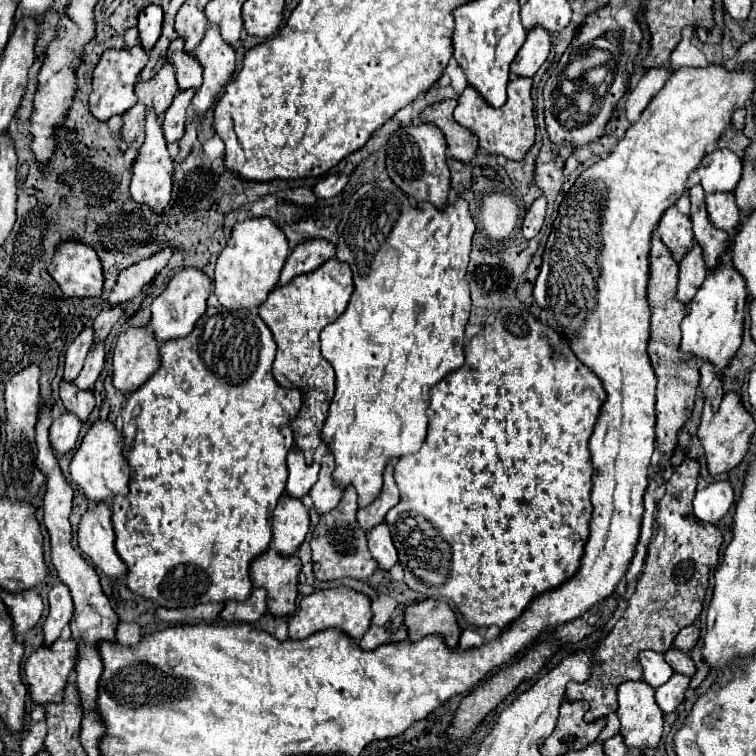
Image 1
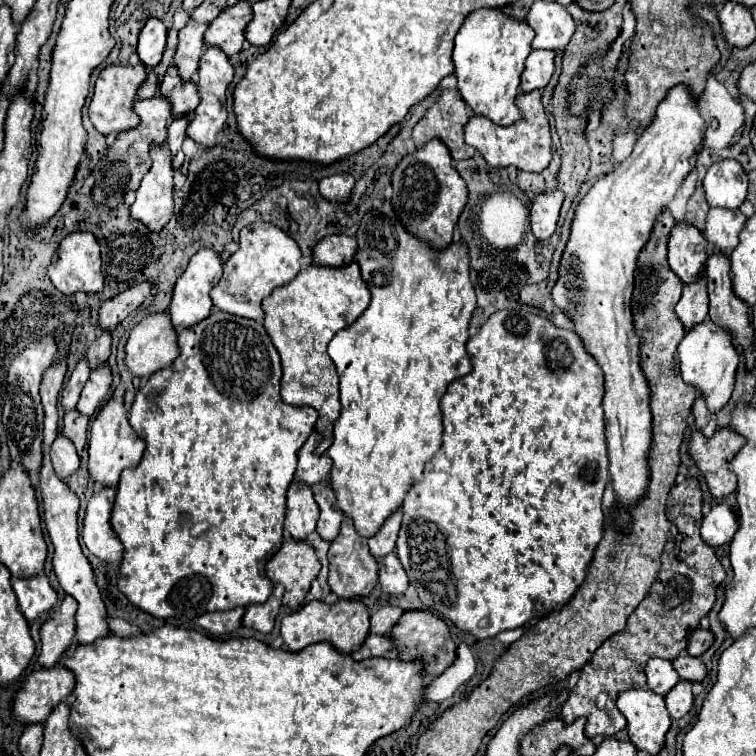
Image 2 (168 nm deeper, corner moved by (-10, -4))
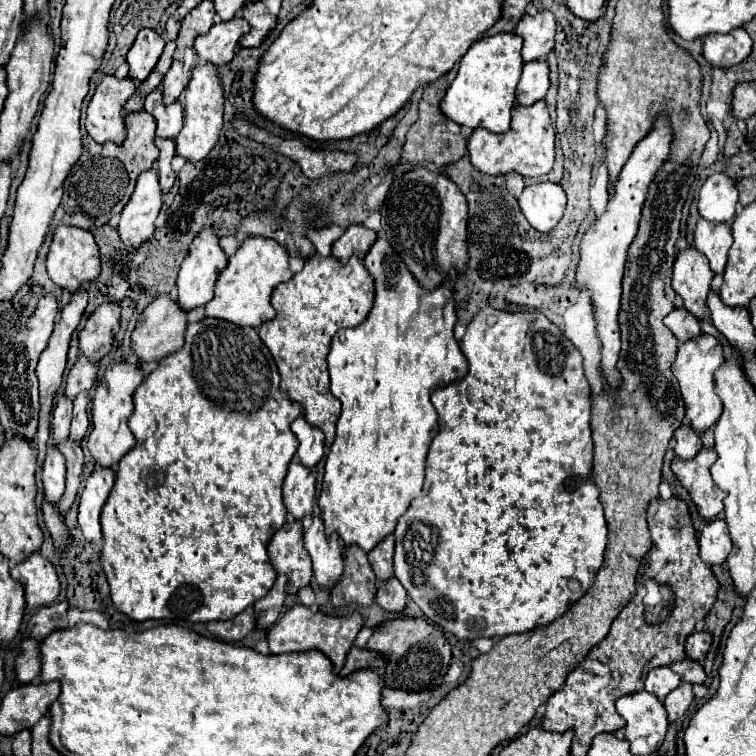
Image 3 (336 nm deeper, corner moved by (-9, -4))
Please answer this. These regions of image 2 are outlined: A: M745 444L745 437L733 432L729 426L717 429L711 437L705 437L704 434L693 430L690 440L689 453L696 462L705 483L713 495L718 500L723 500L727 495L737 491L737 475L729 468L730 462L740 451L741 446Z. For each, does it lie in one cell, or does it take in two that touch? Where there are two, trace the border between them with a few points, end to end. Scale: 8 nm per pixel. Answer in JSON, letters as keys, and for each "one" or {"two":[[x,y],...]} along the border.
{"A":"one"}

